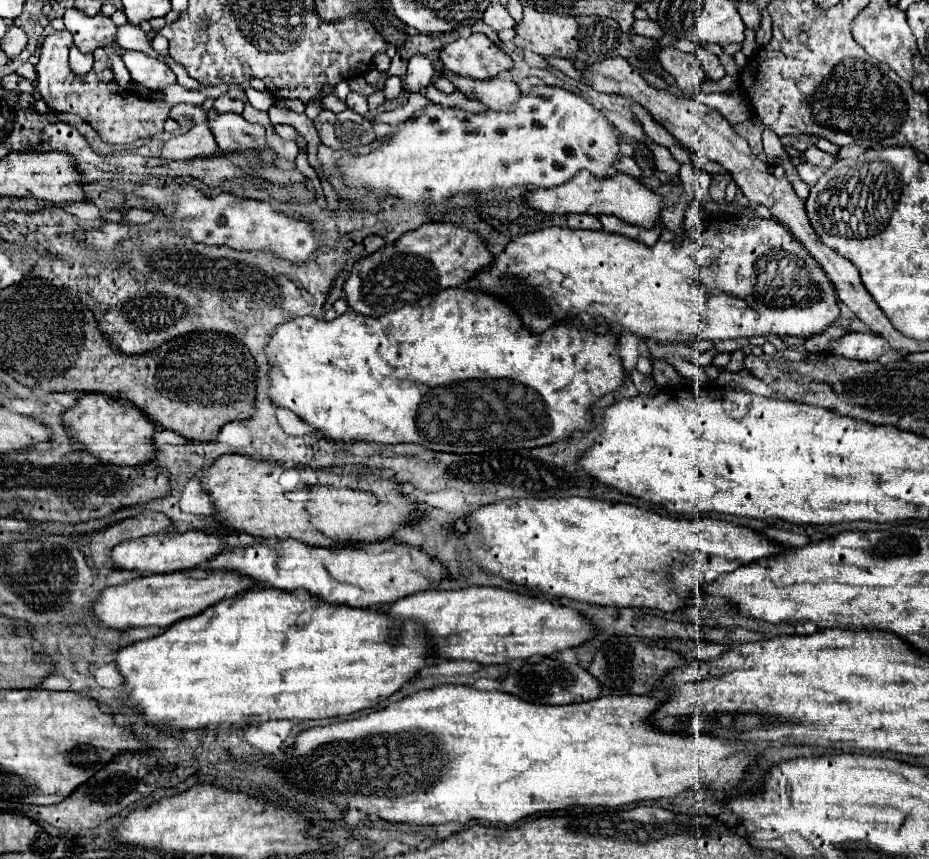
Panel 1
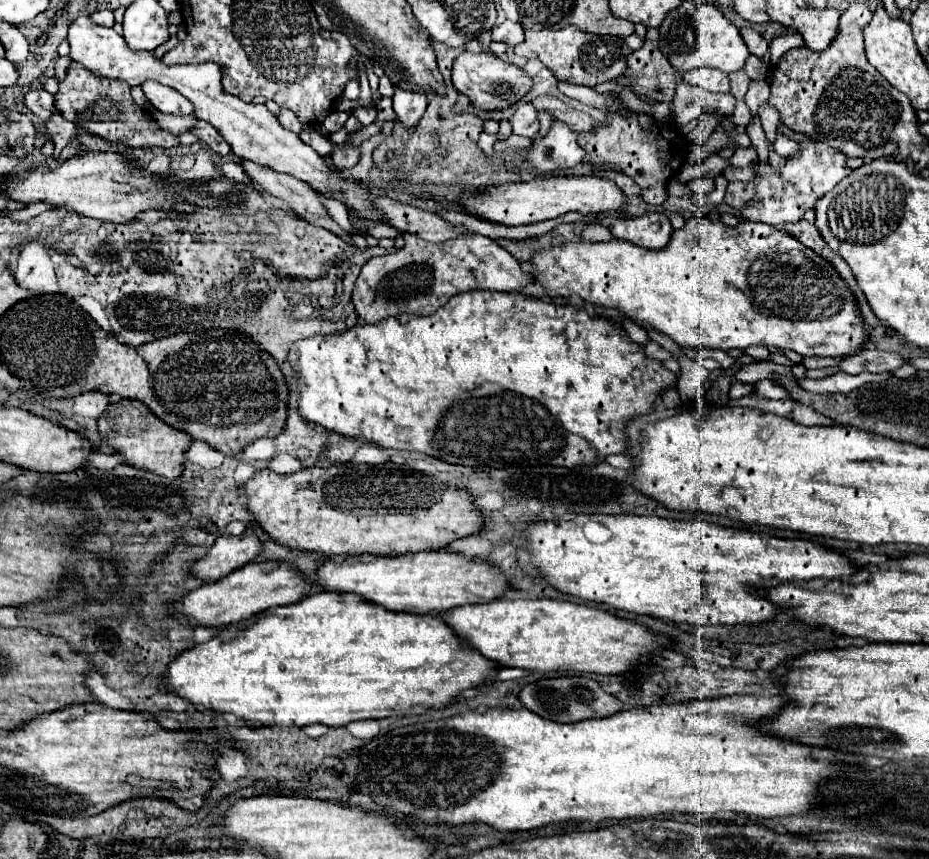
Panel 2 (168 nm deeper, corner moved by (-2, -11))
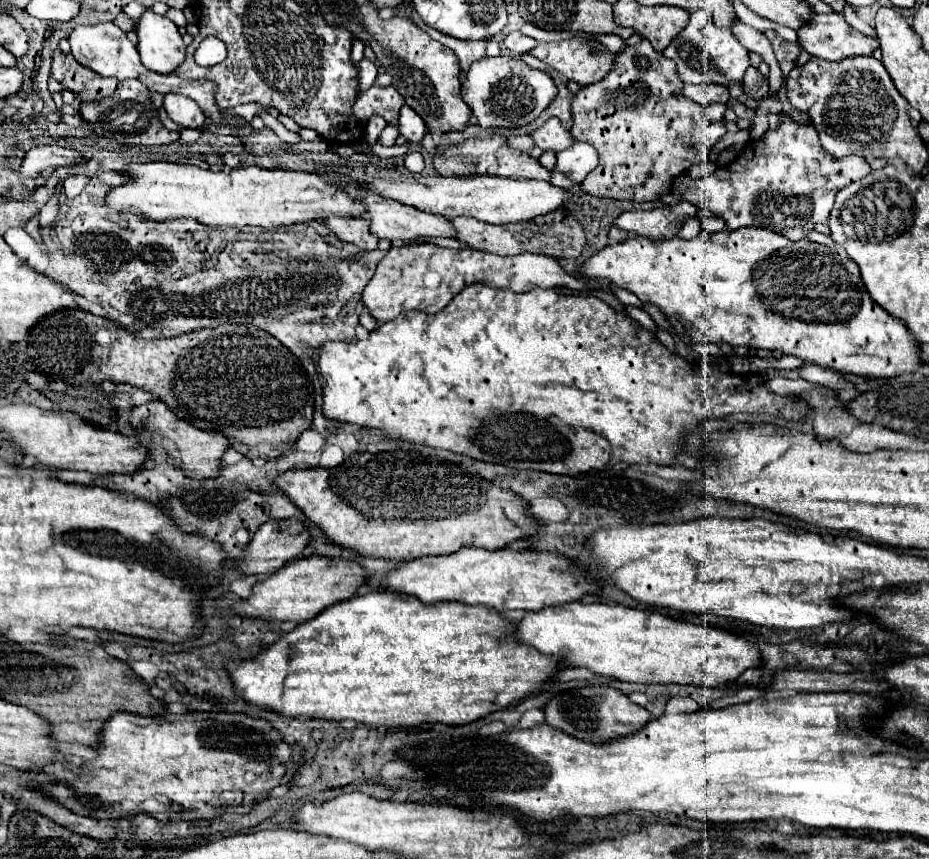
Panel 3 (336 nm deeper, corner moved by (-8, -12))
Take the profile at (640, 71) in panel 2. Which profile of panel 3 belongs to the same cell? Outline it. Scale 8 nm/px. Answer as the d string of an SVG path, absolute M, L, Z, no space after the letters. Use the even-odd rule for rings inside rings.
M641 40L635 46L627 46L615 54L615 64L609 76L597 84L583 86L571 102L573 126L571 136L579 142L589 142L599 154L599 164L581 184L581 190L591 196L615 198L615 200L635 200L651 202L669 192L669 186L675 176L685 174L693 164L705 162L711 154L711 148L727 132L725 122L711 122L705 118L705 108L687 100L683 96L683 82L675 72L675 64L665 58L661 52L651 48L649 40Z

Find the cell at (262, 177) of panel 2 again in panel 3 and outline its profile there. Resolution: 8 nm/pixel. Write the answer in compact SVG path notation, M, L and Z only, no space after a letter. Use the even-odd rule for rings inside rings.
M327 218L325 226L329 226L341 240L357 244L363 250L375 250L379 238L371 234L369 230L369 220L363 218Z

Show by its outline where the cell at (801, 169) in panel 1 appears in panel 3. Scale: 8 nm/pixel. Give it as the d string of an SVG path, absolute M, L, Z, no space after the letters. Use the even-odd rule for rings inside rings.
M781 112L779 126L775 130L767 130L759 140L749 140L733 162L717 168L715 172L699 180L693 180L689 174L681 174L673 180L673 186L677 186L681 200L687 200L698 209L707 210L717 218L725 220L729 230L739 230L747 226L771 228L773 232L783 234L789 240L803 240L815 228L817 222L829 220L835 194L843 190L845 186L849 186L851 182L865 178L869 172L871 172L871 166L859 156L847 156L839 160L829 156L821 148L819 136L811 122L797 124L789 114Z

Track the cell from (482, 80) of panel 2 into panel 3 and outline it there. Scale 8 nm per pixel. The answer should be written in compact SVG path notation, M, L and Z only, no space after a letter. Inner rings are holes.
M497 56L471 64L461 86L461 96L473 110L481 128L521 128L531 124L553 102L557 86L547 72L529 68L525 62L515 58Z

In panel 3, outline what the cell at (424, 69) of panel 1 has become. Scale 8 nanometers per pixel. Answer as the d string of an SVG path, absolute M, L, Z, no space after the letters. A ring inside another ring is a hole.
M407 104L401 108L401 114L399 114L399 122L397 122L397 128L399 132L413 144L419 144L425 136L425 124L423 120L419 118L419 114L415 110L411 110Z

